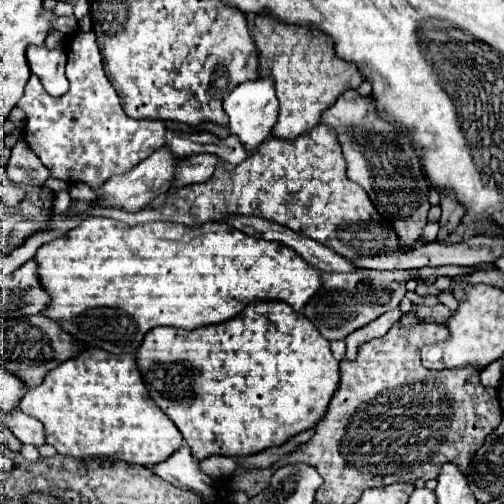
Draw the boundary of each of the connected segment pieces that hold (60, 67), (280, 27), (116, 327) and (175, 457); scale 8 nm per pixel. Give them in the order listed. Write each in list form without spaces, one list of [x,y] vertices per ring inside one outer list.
[[[28,47],[26,49],[26,59],[30,65],[30,71],[42,81],[44,89],[60,97],[68,91],[68,79],[64,75],[64,65],[66,65],[66,51],[62,47],[58,49],[46,49],[46,47]]]
[[[256,17],[253,39],[258,49],[258,79],[274,79],[276,97],[280,101],[278,121],[272,135],[278,139],[296,139],[308,133],[320,123],[322,113],[338,99],[346,89],[356,89],[362,83],[362,75],[352,63],[340,61],[334,55],[332,39],[320,29],[312,29],[270,17]]]
[[[90,215],[64,237],[42,245],[34,259],[38,259],[42,285],[52,295],[44,315],[58,321],[66,333],[80,341],[116,355],[134,353],[144,335],[158,325],[198,329],[224,323],[252,301],[284,301],[294,311],[300,311],[322,287],[320,271],[294,249],[278,241],[246,235],[226,223],[186,227],[182,223],[154,221],[130,227],[116,219]]]
[[[182,445],[166,461],[154,465],[154,471],[162,479],[178,483],[180,487],[190,489],[190,491],[194,491],[198,495],[206,495],[206,497],[214,495],[212,479],[206,473],[200,471],[200,461],[192,457],[188,445]]]

